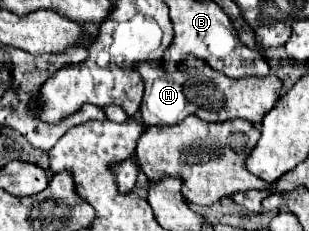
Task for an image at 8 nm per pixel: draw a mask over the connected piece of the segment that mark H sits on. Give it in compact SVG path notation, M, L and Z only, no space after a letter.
M187 55L185 59L179 61L175 73L165 73L163 71L163 59L151 59L147 63L137 63L135 69L141 73L141 79L145 83L145 95L141 103L141 117L145 125L173 125L181 123L187 115L197 115L205 121L211 123L221 123L227 119L247 119L251 123L261 123L265 113L277 103L279 91L281 91L281 81L277 75L265 75L265 77L241 77L241 79L231 79L215 69L209 67L209 63L197 59L195 55Z

